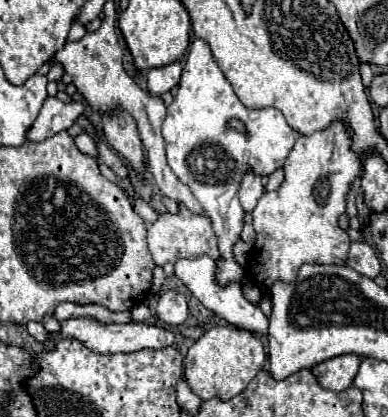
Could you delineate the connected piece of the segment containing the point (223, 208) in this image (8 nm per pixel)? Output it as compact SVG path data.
M195 39L189 47L187 63L183 67L173 103L167 107L167 117L163 121L163 139L167 143L165 151L171 171L193 191L201 207L211 217L221 251L217 281L221 285L239 281L243 267L233 259L231 247L243 229L245 211L239 205L237 189L247 171L262 177L269 176L285 163L289 151L297 141L295 129L289 127L283 113L279 113L275 107L245 107L219 69L211 47L203 39Z

